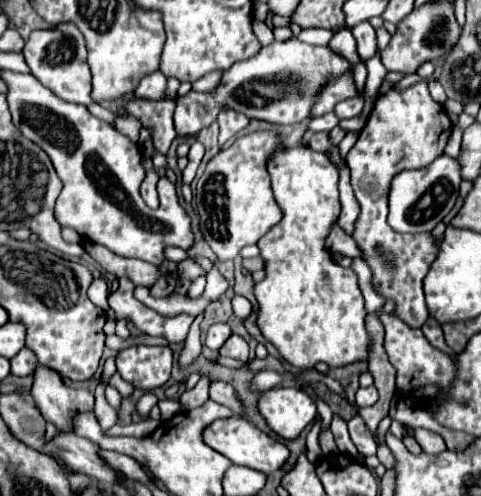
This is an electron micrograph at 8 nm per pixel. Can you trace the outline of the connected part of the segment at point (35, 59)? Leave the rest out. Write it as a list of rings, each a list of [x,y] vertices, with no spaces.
[[[60,24],[54,30],[34,30],[22,50],[30,74],[36,76],[48,90],[66,102],[90,106],[92,100],[92,76],[86,64],[86,42],[82,32],[74,24]]]

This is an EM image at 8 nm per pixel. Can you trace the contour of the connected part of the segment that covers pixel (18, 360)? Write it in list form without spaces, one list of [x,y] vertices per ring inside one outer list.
[[[22,348],[12,360],[10,360],[10,374],[14,376],[28,376],[34,372],[36,366],[36,354],[30,348]]]

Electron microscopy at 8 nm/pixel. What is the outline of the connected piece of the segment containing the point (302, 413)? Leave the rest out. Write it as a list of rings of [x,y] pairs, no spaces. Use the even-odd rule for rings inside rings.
[[[280,388],[262,394],[260,412],[282,438],[296,438],[314,420],[316,404],[302,388]]]

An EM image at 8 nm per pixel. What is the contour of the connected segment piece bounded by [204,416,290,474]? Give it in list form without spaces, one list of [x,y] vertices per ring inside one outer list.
[[[234,416],[234,418],[228,418],[228,420],[216,420],[210,428],[206,428],[204,442],[208,446],[212,446],[214,450],[218,450],[220,454],[224,454],[226,458],[230,458],[234,464],[254,468],[262,474],[272,474],[272,472],[280,470],[290,456],[290,450],[282,442],[270,438],[262,430],[258,430],[252,422],[248,422],[240,416]]]

